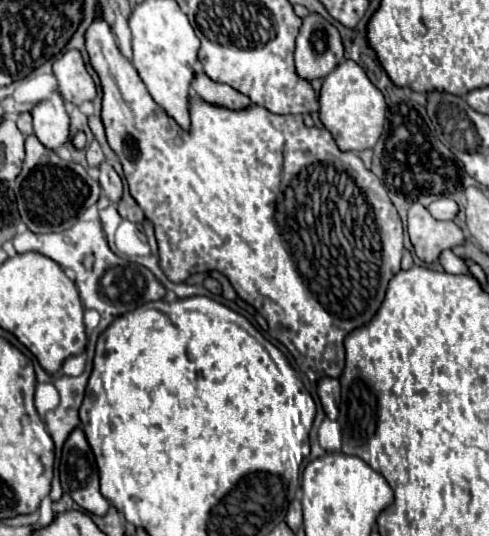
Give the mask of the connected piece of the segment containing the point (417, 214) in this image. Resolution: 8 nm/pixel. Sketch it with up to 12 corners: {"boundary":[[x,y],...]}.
{"boundary":[[420,203],[408,235],[424,263],[468,241],[454,221],[434,219]]}

